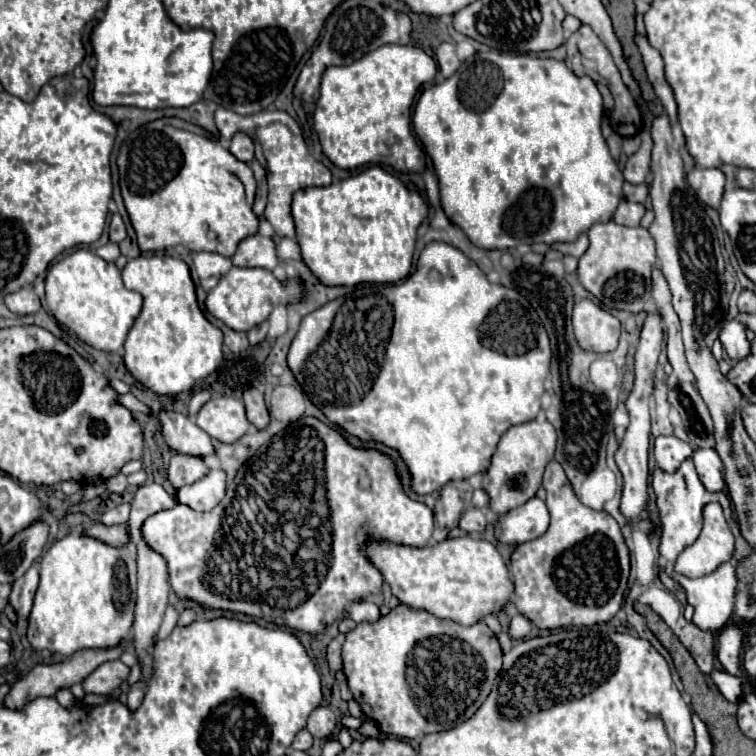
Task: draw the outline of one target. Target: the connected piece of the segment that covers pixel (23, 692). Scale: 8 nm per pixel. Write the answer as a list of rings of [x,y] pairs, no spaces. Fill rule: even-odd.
[[[122,646],[106,648],[106,650],[80,650],[80,652],[76,652],[72,658],[68,658],[68,660],[60,662],[60,664],[50,664],[50,666],[38,664],[32,672],[28,672],[24,678],[20,678],[20,680],[10,688],[10,692],[6,694],[6,698],[4,698],[2,704],[4,704],[6,708],[10,708],[10,710],[22,710],[28,702],[32,702],[32,700],[36,700],[36,698],[56,696],[56,692],[58,692],[60,688],[66,688],[66,690],[68,690],[68,688],[74,686],[74,684],[82,684],[82,680],[84,680],[88,674],[92,674],[100,664],[104,664],[104,662],[108,662],[108,660],[120,658],[120,652],[122,652]]]

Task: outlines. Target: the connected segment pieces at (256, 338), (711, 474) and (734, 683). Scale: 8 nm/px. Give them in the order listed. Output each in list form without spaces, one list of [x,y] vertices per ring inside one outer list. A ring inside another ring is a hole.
[[[262,322],[260,326],[254,326],[254,328],[248,332],[248,340],[250,340],[250,344],[254,346],[254,344],[262,342],[262,340],[266,338],[266,332],[268,332],[268,322]]]
[[[698,448],[698,450],[694,450],[692,460],[694,460],[696,472],[698,472],[702,484],[706,486],[706,490],[710,490],[710,492],[724,490],[724,476],[722,476],[724,464],[720,462],[720,456],[716,454],[716,450]]]
[[[722,670],[712,672],[712,680],[718,686],[718,690],[724,694],[728,702],[738,702],[742,696],[742,680],[738,676],[732,676]]]

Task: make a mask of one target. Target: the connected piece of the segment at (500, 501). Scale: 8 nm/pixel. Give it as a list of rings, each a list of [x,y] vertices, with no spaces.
[[[524,422],[512,426],[498,442],[498,448],[492,456],[492,462],[482,478],[482,490],[488,494],[488,510],[496,516],[504,516],[510,510],[526,504],[536,496],[536,490],[542,486],[542,474],[546,464],[554,458],[556,450],[556,430],[550,422]]]

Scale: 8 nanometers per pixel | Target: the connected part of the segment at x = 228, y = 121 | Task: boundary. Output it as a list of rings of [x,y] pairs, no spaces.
[[[218,108],[214,114],[216,128],[220,132],[222,142],[230,142],[236,132],[246,132],[254,142],[262,146],[264,158],[266,158],[266,170],[268,170],[268,197],[264,216],[272,224],[278,236],[294,238],[294,220],[290,214],[290,202],[292,194],[308,187],[328,186],[332,183],[332,174],[324,164],[314,160],[306,148],[306,142],[302,138],[300,126],[296,120],[284,112],[284,110],[262,110],[260,114],[240,116],[232,114],[232,110]]]

